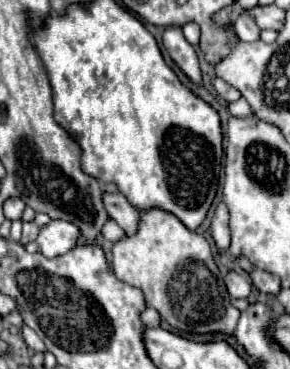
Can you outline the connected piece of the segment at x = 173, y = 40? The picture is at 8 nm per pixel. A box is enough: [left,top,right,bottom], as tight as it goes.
[163,26,203,86]

